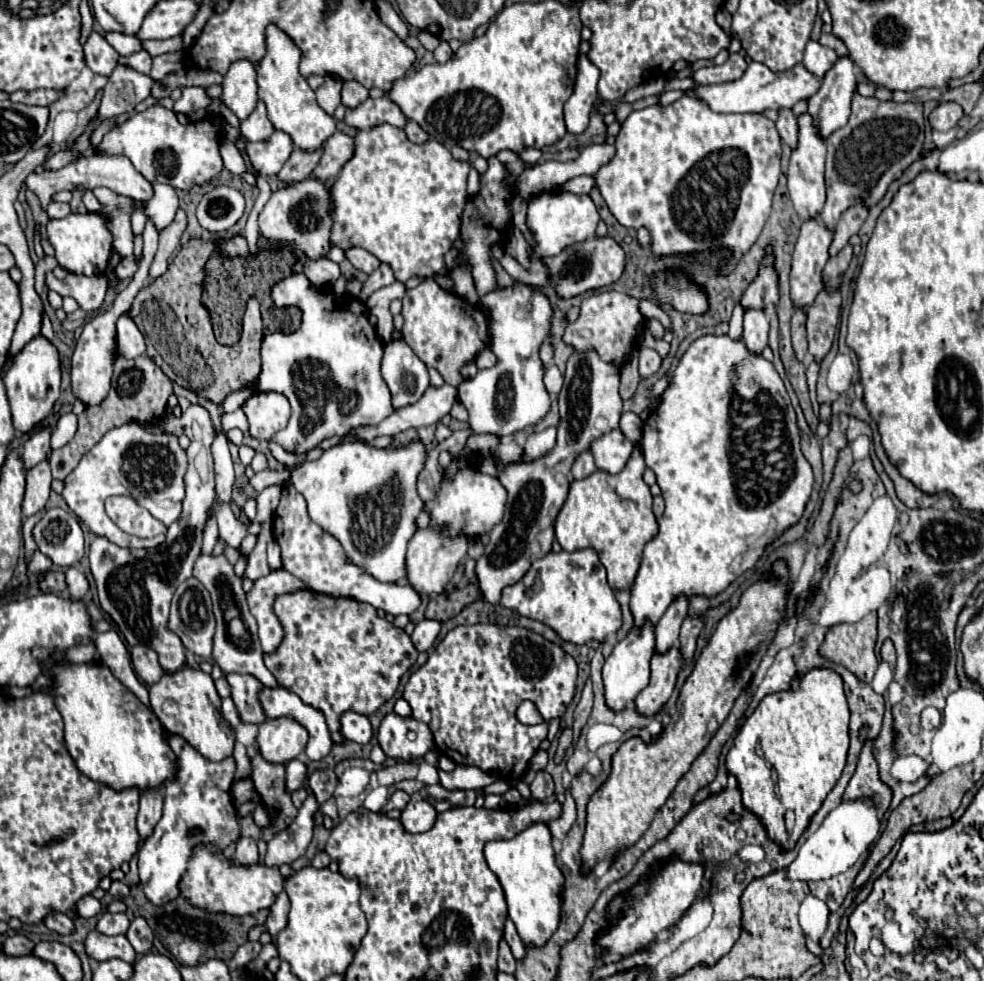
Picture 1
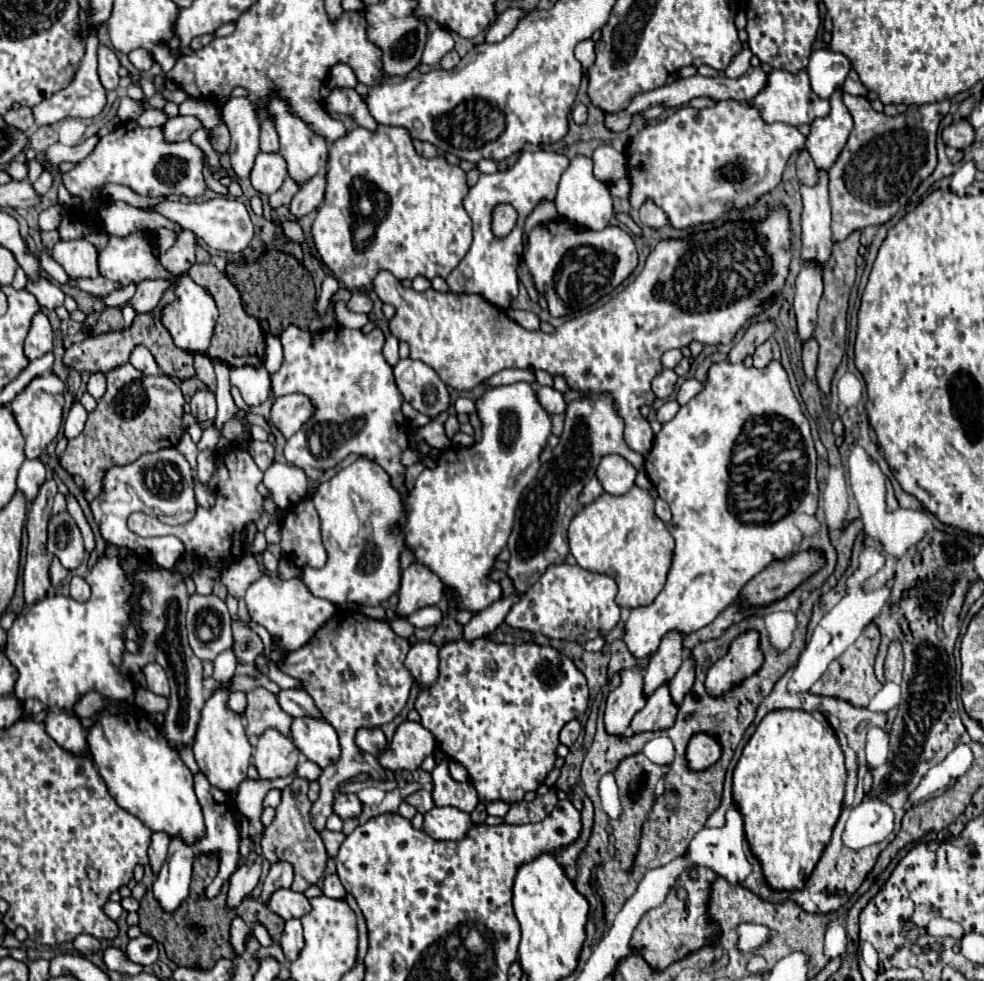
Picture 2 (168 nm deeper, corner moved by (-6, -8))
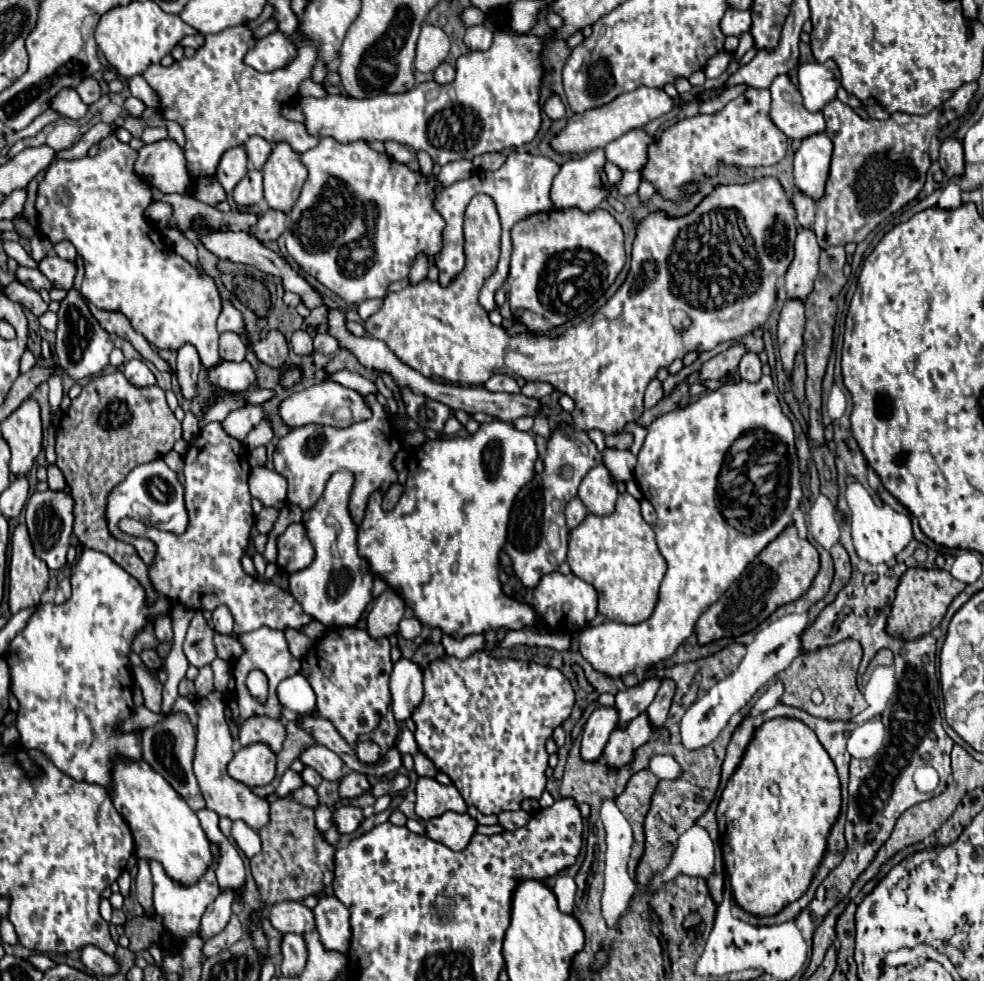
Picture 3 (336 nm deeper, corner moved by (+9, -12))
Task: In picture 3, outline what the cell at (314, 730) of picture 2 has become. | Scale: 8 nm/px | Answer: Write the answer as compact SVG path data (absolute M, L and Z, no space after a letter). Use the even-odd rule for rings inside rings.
M320 744L310 746L300 756L300 760L308 768L314 768L316 772L320 772L320 776L326 780L342 780L344 776L344 762L340 760L340 756L336 756L336 752L328 752L328 748Z

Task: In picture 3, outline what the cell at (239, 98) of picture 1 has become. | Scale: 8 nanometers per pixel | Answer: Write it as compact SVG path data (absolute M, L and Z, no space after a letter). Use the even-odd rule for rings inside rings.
M230 148L218 164L216 178L226 190L226 194L232 194L234 186L246 176L246 172L248 172L248 156L244 148Z

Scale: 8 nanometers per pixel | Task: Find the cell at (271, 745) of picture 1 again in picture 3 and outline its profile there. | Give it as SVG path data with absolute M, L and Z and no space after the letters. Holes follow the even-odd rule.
M250 744L240 748L228 764L228 774L248 788L266 786L274 780L276 754L266 744Z

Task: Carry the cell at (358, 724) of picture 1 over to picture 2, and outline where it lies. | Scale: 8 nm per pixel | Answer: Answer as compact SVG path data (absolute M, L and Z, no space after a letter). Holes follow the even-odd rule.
M359 728L355 742L367 754L379 754L381 750L385 750L385 744L387 744L381 728Z

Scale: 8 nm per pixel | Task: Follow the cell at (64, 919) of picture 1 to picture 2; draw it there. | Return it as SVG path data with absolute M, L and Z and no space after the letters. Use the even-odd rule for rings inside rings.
M79 934L79 936L73 940L73 946L75 946L81 954L85 954L85 956L89 956L89 954L101 950L99 940L93 938L93 936L89 936L89 934Z

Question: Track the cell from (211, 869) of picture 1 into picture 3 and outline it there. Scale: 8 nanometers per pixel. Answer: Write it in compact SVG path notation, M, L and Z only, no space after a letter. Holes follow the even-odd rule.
M280 902L270 908L270 922L282 934L308 934L316 930L314 912L300 902Z

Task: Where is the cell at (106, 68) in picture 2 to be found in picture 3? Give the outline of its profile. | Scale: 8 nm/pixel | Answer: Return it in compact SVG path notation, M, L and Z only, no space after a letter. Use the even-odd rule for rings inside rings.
M84 78L76 88L84 104L94 104L100 98L100 84L94 78Z

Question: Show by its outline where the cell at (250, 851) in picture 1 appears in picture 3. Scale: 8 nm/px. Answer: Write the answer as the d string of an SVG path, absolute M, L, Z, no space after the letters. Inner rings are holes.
M222 890L220 896L208 906L208 912L204 912L200 932L198 932L202 940L210 940L212 936L220 934L226 928L232 916L232 902L234 902L234 892Z

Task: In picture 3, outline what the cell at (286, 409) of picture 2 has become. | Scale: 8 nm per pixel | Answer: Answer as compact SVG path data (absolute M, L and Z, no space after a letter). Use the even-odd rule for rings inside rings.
M322 382L322 384L310 386L286 398L280 404L280 416L292 428L304 426L304 424L324 424L324 426L334 426L334 428L348 428L354 422L368 420L372 416L372 410L366 404L364 396L358 394L356 390L344 388L342 384L336 384L336 382Z

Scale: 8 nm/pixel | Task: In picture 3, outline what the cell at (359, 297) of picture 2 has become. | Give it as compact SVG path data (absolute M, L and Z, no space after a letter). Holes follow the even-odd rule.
M320 306L320 308L314 308L306 318L304 322L308 326L320 326L320 324L326 324L328 320L328 306Z

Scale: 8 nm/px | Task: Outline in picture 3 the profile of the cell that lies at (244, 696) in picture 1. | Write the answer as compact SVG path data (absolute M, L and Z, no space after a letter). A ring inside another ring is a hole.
M266 716L248 718L240 726L240 744L242 746L250 746L254 742L262 742L276 754L282 750L284 736L286 736L284 724L280 720L272 720L272 718L266 718Z

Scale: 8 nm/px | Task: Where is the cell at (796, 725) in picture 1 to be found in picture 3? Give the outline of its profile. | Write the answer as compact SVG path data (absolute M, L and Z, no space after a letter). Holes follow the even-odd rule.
M776 718L764 722L756 730L752 744L748 744L740 768L728 780L716 812L722 860L734 902L754 916L776 916L782 908L796 902L808 890L822 862L828 834L840 816L840 804L836 768L816 734L800 720Z

